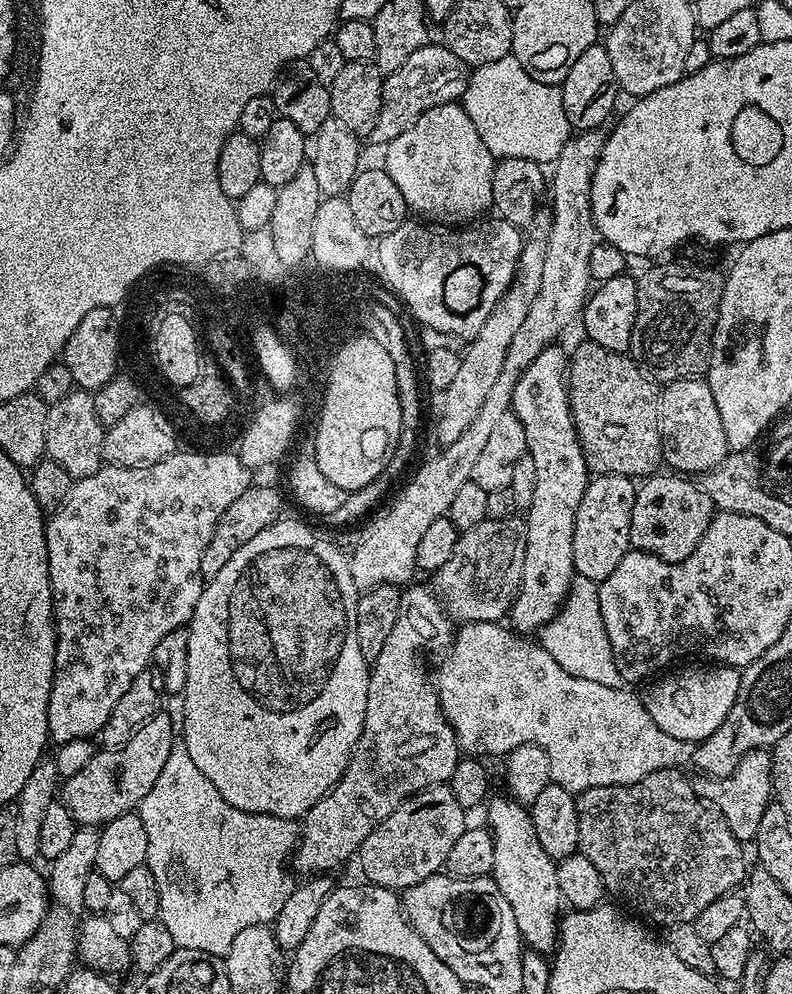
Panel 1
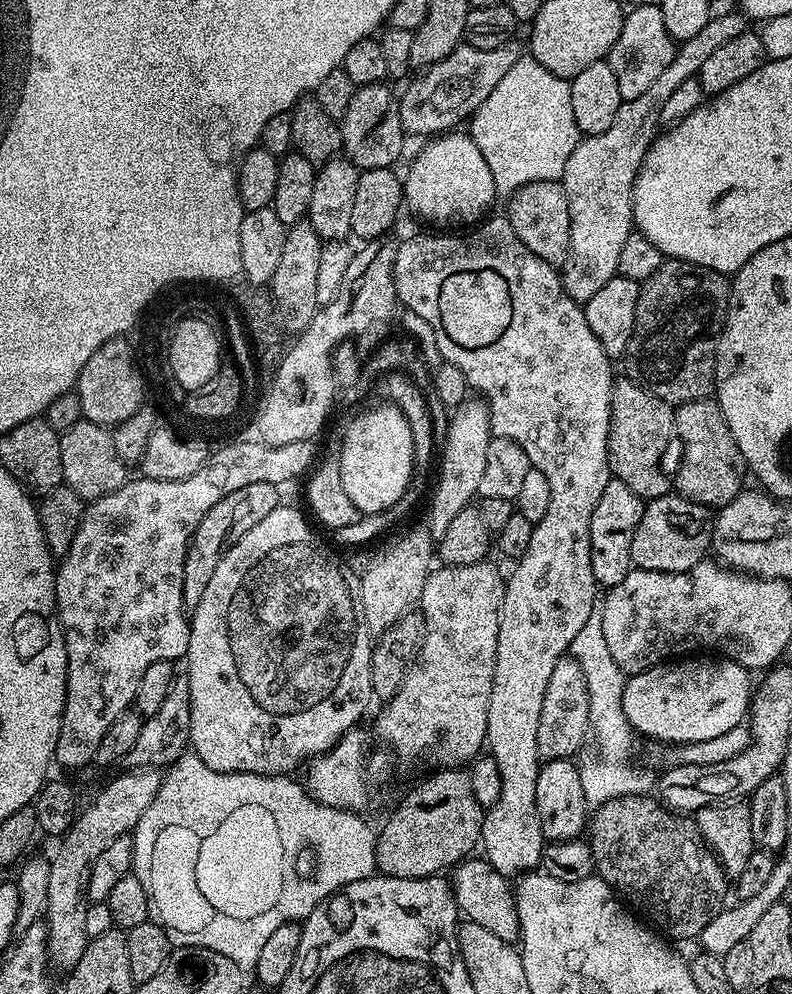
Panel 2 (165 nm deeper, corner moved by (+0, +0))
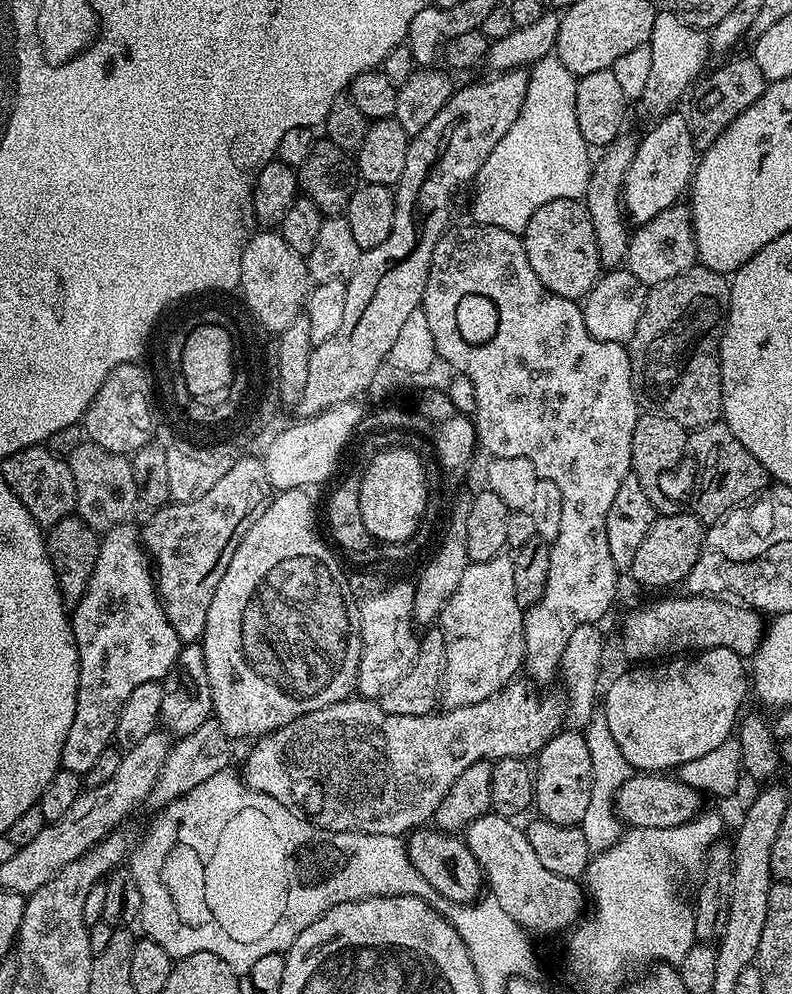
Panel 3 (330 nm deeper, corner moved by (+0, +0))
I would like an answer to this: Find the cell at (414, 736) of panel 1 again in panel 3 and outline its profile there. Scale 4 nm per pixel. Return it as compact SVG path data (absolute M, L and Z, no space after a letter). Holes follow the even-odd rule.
M501 554L490 558L486 562L478 562L477 564L469 563L468 568L462 574L462 579L458 582L458 588L454 590L454 594L450 594L450 598L446 602L446 606L440 612L438 621L438 629L444 635L444 648L448 651L448 665L444 668L444 696L442 692L442 700L445 700L445 705L453 708L461 708L467 704L474 702L482 702L486 698L490 698L490 694L494 694L499 688L504 687L513 679L512 676L517 671L521 671L524 663L524 613L525 609L521 608L518 598L514 594L514 566L512 565L512 556Z

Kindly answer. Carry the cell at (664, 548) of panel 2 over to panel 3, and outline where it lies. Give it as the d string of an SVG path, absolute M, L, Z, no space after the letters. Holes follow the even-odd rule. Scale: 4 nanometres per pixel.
M678 510L669 516L657 515L646 538L642 538L642 546L638 546L634 554L630 575L644 588L672 590L675 584L683 585L690 570L694 570L694 562L698 562L705 531L705 525L691 511Z

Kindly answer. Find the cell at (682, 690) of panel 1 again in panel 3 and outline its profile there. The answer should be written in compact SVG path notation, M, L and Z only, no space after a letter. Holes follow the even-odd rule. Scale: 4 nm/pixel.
M705 648L702 652L668 658L651 666L632 666L609 686L605 696L603 693L602 718L610 726L610 734L614 734L618 750L622 750L622 758L626 758L637 773L664 774L726 742L737 727L742 712L740 703L747 692L750 692L750 676L745 661L734 654L734 650Z

